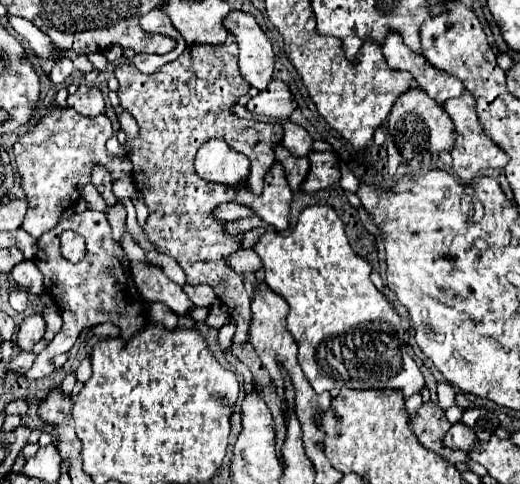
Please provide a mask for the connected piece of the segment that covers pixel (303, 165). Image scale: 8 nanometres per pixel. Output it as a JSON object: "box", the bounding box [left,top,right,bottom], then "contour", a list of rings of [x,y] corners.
{"box":[275,143,309,189],"contour":[[[283,143],[275,145],[275,157],[285,169],[285,177],[291,189],[299,189],[307,171],[309,171],[309,161],[307,157],[293,157],[289,149],[283,147]]]}

